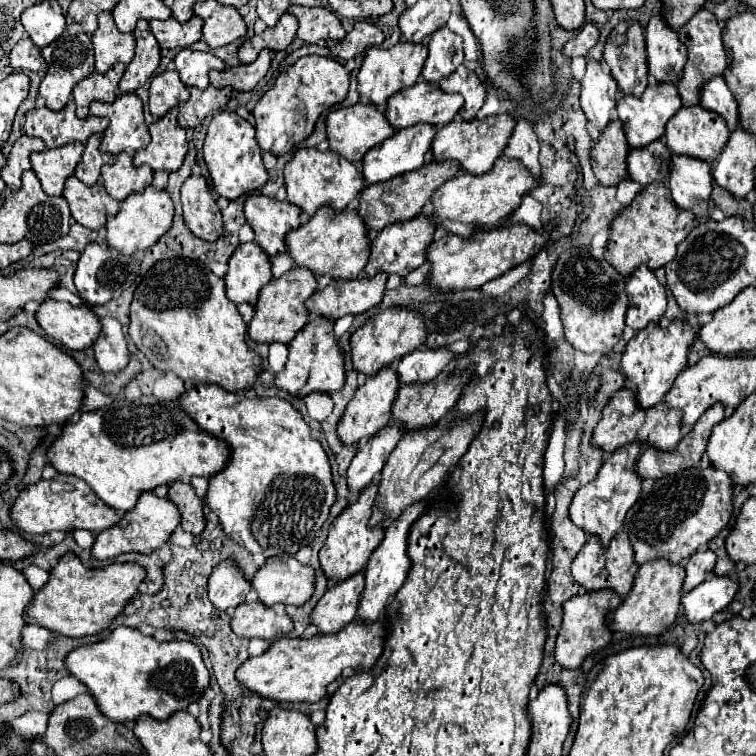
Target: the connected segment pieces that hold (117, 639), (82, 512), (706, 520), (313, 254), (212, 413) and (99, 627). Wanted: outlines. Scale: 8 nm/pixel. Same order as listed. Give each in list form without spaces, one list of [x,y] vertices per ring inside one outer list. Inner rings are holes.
[[[116,627],[104,641],[74,649],[66,657],[66,667],[90,689],[100,711],[120,723],[134,723],[142,715],[166,721],[176,711],[188,709],[190,703],[198,701],[210,685],[210,673],[194,643],[160,643],[130,627]]]
[[[60,475],[56,479],[50,479],[50,481],[42,479],[26,487],[18,495],[12,507],[12,521],[18,529],[22,529],[24,533],[32,533],[32,535],[44,535],[50,531],[68,533],[74,529],[90,529],[94,533],[100,533],[120,523],[120,515],[112,507],[104,505],[82,479],[72,477],[72,475]]]
[[[690,467],[656,481],[644,481],[640,499],[630,507],[624,521],[624,531],[634,547],[636,563],[642,565],[658,557],[664,557],[670,563],[682,563],[682,559],[692,555],[684,567],[686,581],[682,591],[688,593],[706,581],[714,569],[716,555],[710,549],[698,549],[706,547],[730,523],[734,513],[732,489],[730,475],[714,467]]]
[[[320,207],[308,223],[290,231],[286,237],[288,253],[296,259],[298,267],[306,267],[312,273],[330,275],[334,279],[356,279],[366,267],[370,255],[370,231],[364,227],[358,211],[334,211],[332,207]]]
[[[218,385],[190,387],[180,397],[180,405],[204,431],[226,439],[232,449],[226,469],[208,481],[210,487],[206,495],[206,505],[220,517],[224,533],[238,537],[250,553],[262,553],[266,559],[274,555],[294,555],[300,547],[310,545],[336,501],[336,489],[328,455],[320,441],[312,439],[310,427],[304,423],[300,411],[278,397],[248,399],[244,393],[228,393]]]
[[[66,553],[50,571],[50,581],[30,601],[24,619],[28,625],[40,625],[64,637],[102,633],[138,595],[144,577],[146,571],[140,563],[112,563],[102,569],[88,569],[74,553]]]

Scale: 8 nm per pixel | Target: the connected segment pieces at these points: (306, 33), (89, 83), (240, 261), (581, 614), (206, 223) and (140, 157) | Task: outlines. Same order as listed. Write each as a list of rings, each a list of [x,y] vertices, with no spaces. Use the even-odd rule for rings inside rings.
[[[292,5],[288,9],[290,15],[298,19],[298,37],[306,43],[316,43],[320,39],[344,39],[346,31],[340,23],[340,19],[324,9],[324,7],[302,7]]]
[[[116,63],[106,73],[92,73],[86,79],[82,79],[74,87],[74,103],[76,103],[76,115],[80,119],[88,117],[88,107],[92,101],[104,101],[112,103],[116,99],[116,87],[124,73],[124,63]]]
[[[240,243],[228,261],[226,295],[232,303],[256,303],[260,289],[272,279],[270,257],[258,243]]]
[[[586,591],[586,593],[580,593],[572,599],[568,599],[564,605],[562,605],[562,625],[560,625],[560,631],[558,631],[558,637],[556,637],[556,647],[554,647],[554,657],[556,661],[564,667],[564,669],[578,669],[582,665],[582,661],[606,647],[612,639],[612,631],[608,631],[604,619],[608,615],[608,611],[616,609],[624,599],[620,595],[616,595],[614,591]]]
[[[190,177],[184,181],[182,209],[184,221],[196,237],[216,241],[222,235],[222,213],[204,177]]]
[[[178,109],[168,111],[162,119],[154,121],[150,125],[150,137],[152,141],[136,151],[134,155],[134,165],[150,165],[154,171],[178,171],[182,167],[188,141],[186,141],[186,131],[178,125],[176,121]]]

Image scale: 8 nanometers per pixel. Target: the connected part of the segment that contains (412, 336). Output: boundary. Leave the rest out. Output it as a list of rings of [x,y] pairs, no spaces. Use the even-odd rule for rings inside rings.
[[[392,307],[376,313],[350,337],[354,369],[364,375],[376,375],[380,367],[396,363],[398,359],[420,349],[422,345],[424,345],[424,321],[420,319],[420,315],[416,315],[416,311],[408,311],[408,307]]]

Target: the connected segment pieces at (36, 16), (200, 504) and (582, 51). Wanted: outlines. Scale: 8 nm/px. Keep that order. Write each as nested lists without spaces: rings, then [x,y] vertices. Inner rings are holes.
[[[42,1],[22,13],[22,25],[36,47],[46,47],[58,39],[66,27],[66,19],[56,1]]]
[[[182,481],[172,483],[168,499],[172,503],[176,503],[176,507],[180,509],[180,515],[182,515],[180,527],[184,531],[190,531],[190,533],[194,533],[198,537],[204,531],[204,527],[206,527],[204,501],[194,493],[192,485],[182,483]]]
[[[586,23],[578,35],[574,39],[570,39],[564,47],[562,47],[562,53],[566,57],[578,57],[578,55],[586,55],[598,41],[598,27],[592,25],[592,23]]]

